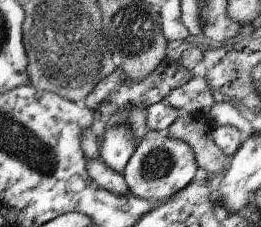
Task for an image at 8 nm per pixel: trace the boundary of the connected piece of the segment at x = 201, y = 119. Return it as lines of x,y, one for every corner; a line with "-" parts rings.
181,113
167,130
167,136
175,140
185,141
195,149
199,168
203,168
208,176
225,174
225,158
227,155
213,142
215,122
205,114

